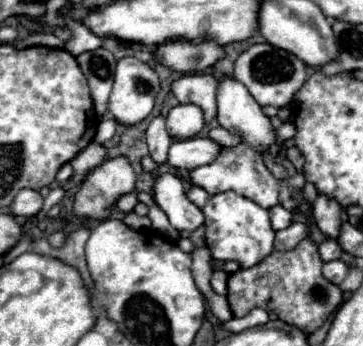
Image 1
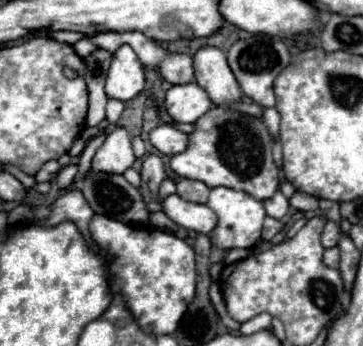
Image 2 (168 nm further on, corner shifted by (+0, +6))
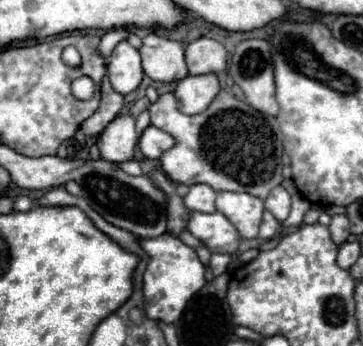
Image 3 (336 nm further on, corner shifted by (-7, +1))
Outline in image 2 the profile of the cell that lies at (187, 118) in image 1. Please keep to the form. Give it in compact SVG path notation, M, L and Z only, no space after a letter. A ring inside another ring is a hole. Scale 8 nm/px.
M187 82L179 86L171 86L171 90L165 96L165 108L173 116L175 122L189 122L193 124L205 110L209 110L211 100L207 92L197 86L197 82Z

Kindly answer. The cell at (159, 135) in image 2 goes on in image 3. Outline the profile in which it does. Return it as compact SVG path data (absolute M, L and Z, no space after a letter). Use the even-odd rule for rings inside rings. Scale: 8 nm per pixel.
M146 127L138 145L144 153L144 157L148 159L160 159L160 155L164 151L168 151L168 147L172 147L172 143L176 143L176 139L172 139L172 135L168 135L166 131L160 131L158 127Z

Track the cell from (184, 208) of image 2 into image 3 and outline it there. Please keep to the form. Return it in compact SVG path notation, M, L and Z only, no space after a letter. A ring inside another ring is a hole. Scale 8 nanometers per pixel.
M192 211L188 219L188 231L194 237L198 237L210 251L216 253L234 255L240 245L236 227L218 211L216 213Z

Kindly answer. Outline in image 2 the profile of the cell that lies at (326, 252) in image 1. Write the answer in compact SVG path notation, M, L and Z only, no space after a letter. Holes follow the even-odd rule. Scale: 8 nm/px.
M327 220L325 228L323 228L323 234L321 234L321 244L325 248L331 248L331 246L337 246L339 238L341 238L341 228L337 226L337 222Z

